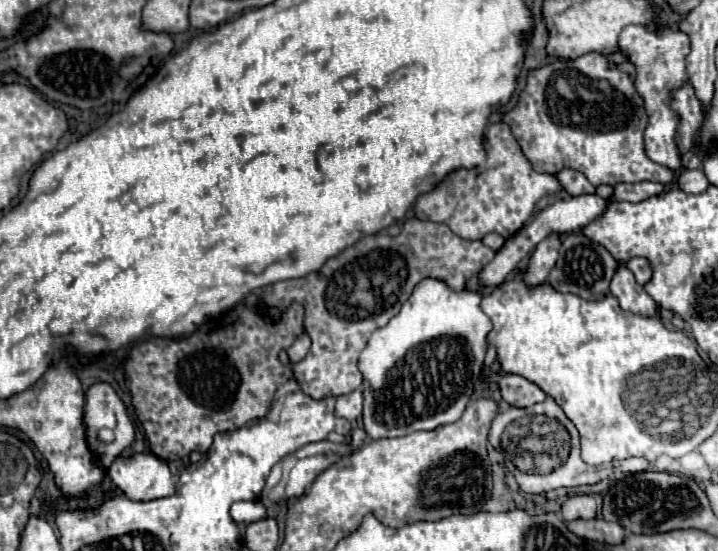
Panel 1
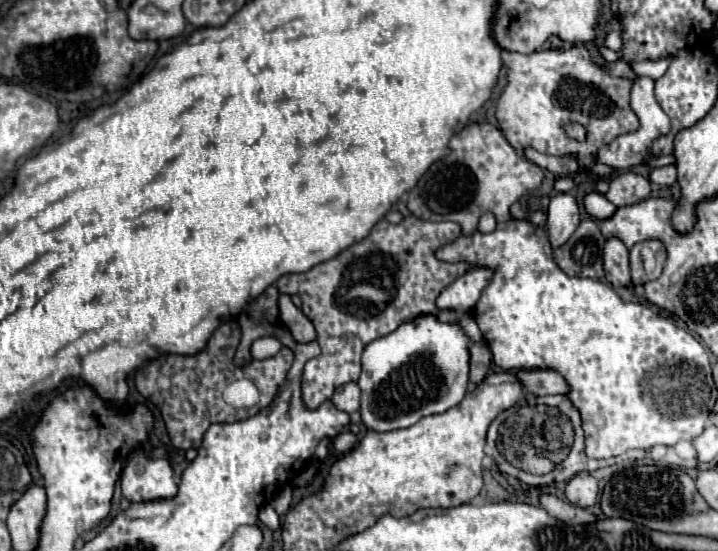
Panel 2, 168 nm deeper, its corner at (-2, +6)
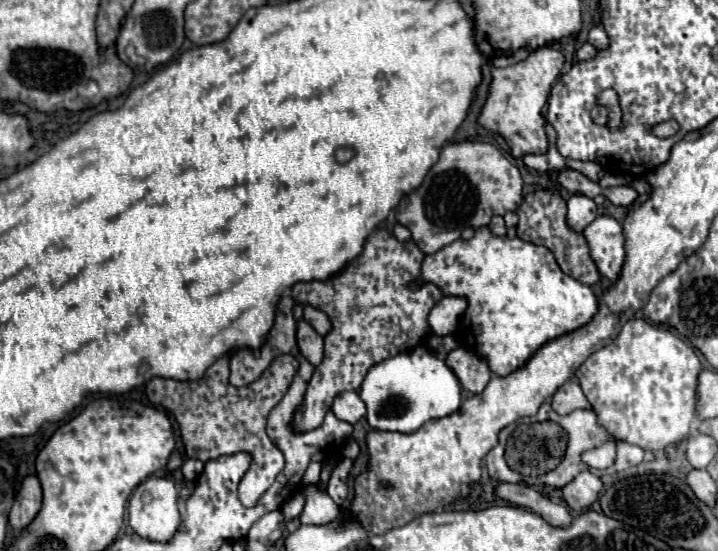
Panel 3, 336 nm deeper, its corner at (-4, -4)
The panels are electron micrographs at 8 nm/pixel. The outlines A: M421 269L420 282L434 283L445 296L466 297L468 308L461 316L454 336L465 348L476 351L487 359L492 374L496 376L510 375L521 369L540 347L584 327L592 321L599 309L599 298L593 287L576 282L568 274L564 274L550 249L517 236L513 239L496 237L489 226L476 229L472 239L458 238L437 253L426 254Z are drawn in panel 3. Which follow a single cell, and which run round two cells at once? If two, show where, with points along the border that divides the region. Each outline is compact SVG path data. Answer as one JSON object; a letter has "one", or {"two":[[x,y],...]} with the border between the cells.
{"A":"one"}

